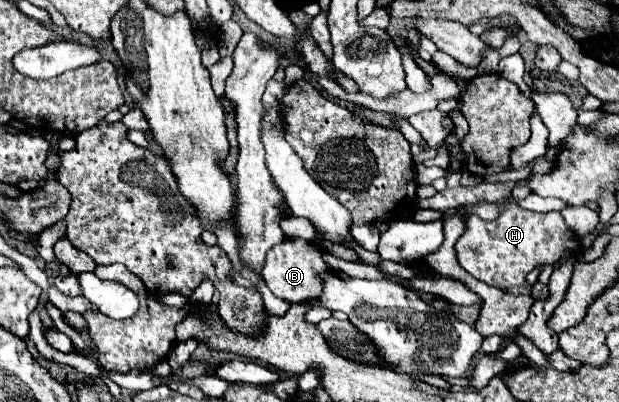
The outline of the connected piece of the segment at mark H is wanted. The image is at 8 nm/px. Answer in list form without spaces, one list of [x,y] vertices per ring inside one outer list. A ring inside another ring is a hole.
[[[517,204],[503,206],[497,220],[483,220],[477,214],[465,216],[465,232],[455,244],[457,260],[473,278],[489,286],[509,290],[525,284],[525,276],[541,264],[557,264],[567,252],[579,252],[581,238],[567,228],[559,212],[529,212]]]

